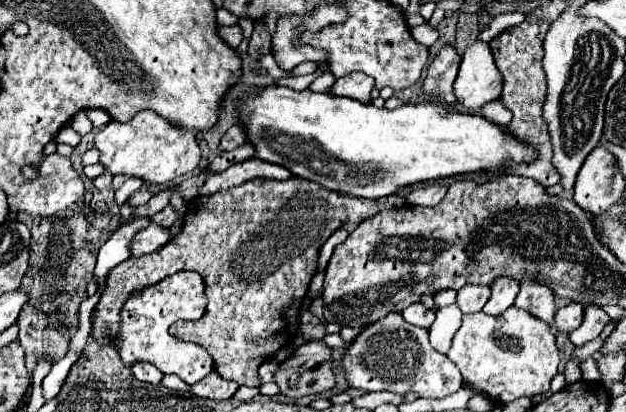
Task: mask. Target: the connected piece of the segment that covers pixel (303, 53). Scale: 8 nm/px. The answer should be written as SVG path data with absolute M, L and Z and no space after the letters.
M291 18L291 20L281 20L279 22L279 28L277 28L277 34L273 36L271 40L271 46L275 50L275 60L279 64L279 68L283 70L291 70L295 68L297 64L301 62L315 62L315 64L323 64L327 62L327 56L325 52L321 50L315 50L311 46L299 46L299 44L293 44L293 28L299 24L297 18Z

